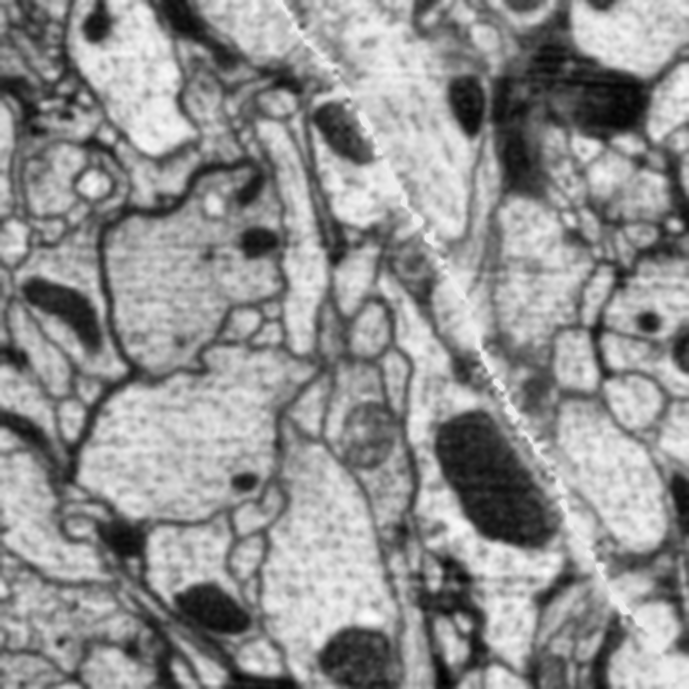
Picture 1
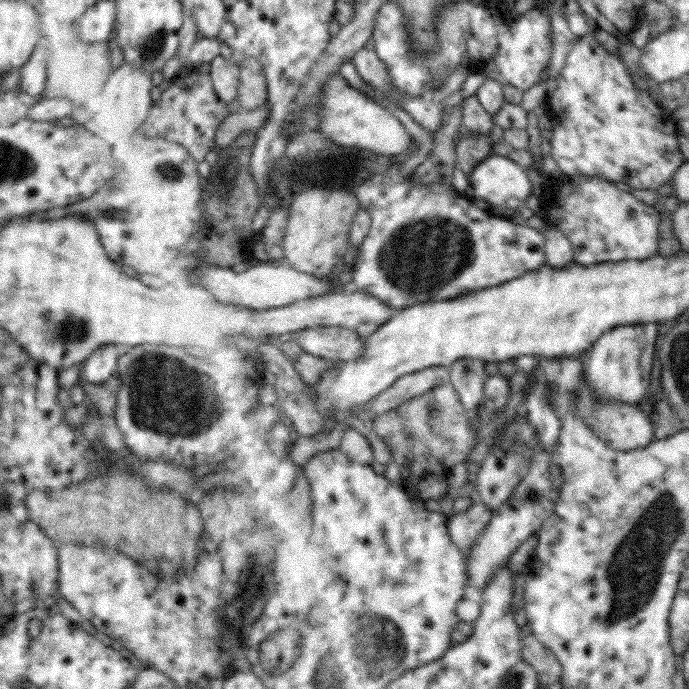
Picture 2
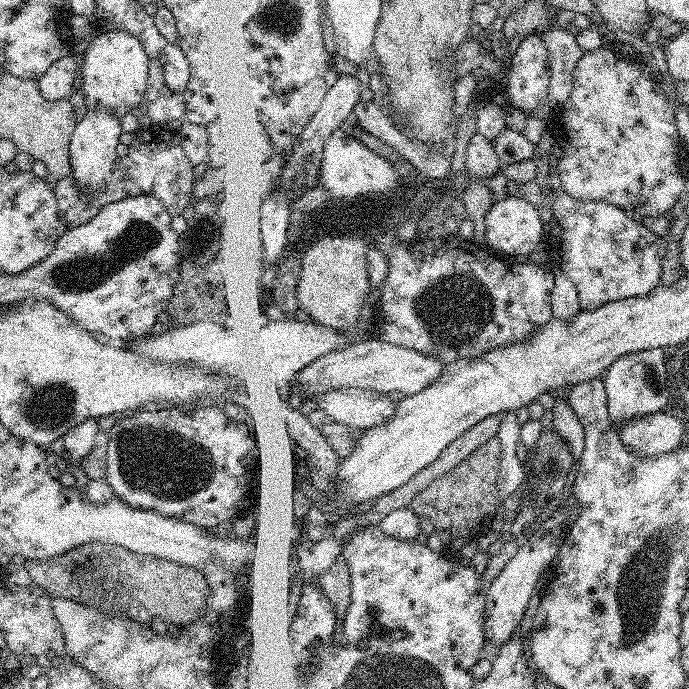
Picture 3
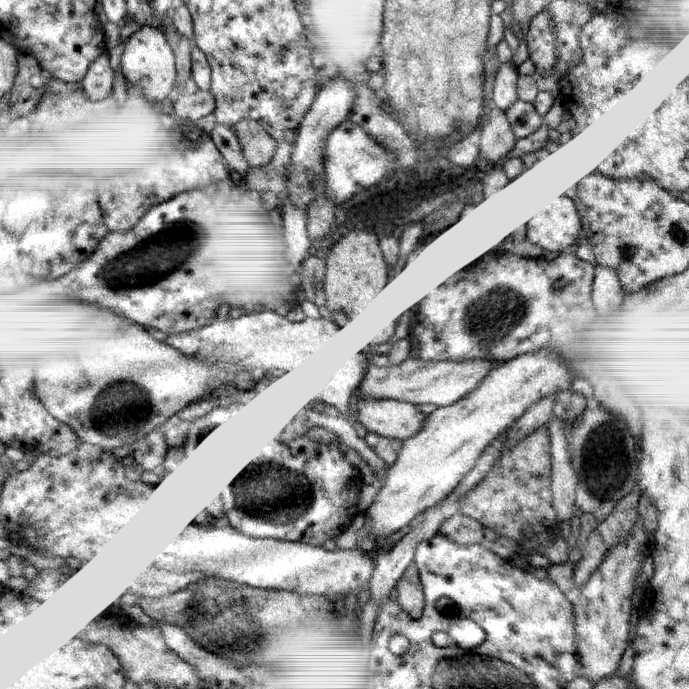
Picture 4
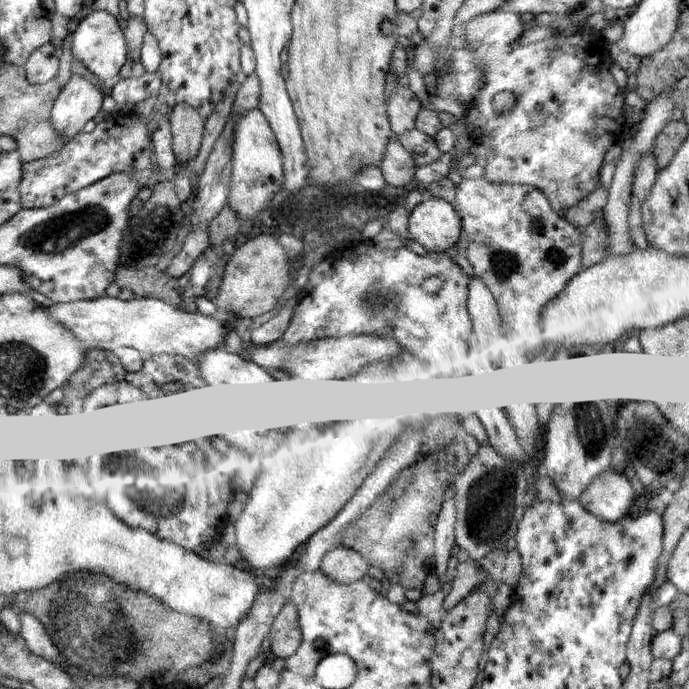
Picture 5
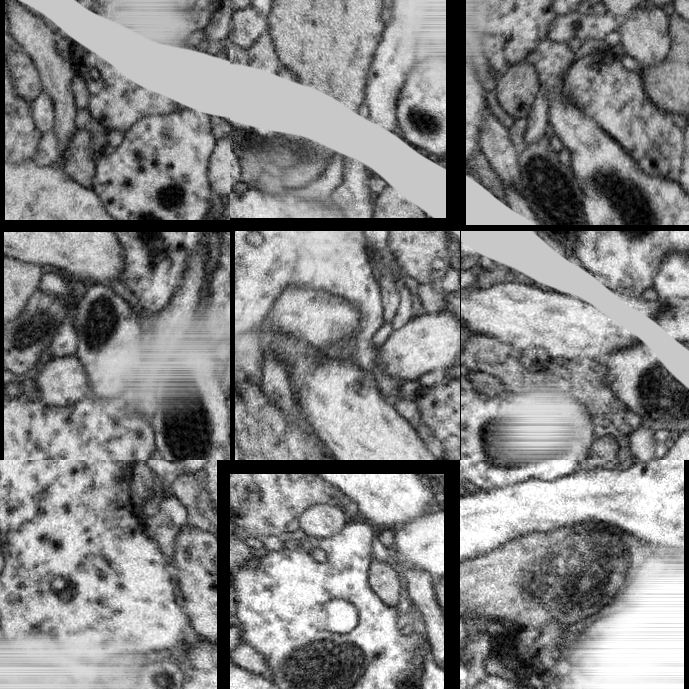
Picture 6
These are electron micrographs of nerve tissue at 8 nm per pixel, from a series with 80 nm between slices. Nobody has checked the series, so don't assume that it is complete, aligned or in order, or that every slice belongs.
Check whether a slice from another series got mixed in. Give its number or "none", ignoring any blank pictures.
1

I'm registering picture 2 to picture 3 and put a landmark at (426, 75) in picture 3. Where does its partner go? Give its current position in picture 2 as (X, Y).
(430, 35)

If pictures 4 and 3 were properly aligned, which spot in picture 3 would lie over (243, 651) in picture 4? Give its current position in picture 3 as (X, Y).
(117, 616)

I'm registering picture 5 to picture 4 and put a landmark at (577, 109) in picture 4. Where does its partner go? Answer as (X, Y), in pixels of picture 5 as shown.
(489, 145)

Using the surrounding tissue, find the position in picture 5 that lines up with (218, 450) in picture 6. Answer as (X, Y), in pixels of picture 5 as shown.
(457, 518)

